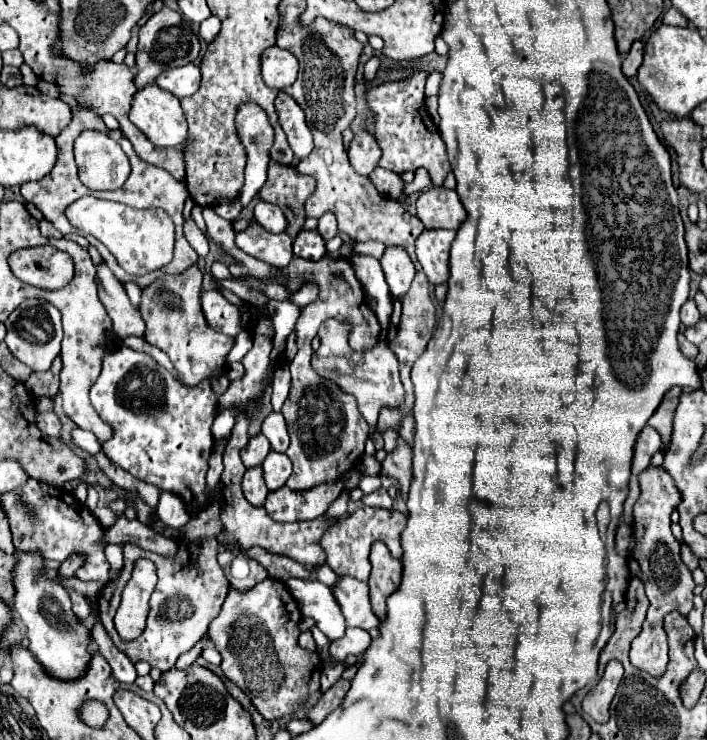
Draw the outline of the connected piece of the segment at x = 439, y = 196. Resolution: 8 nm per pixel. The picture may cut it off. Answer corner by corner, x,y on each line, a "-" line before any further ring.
432,187
420,193
416,201
418,219
426,229
454,229
466,221
466,209
454,189

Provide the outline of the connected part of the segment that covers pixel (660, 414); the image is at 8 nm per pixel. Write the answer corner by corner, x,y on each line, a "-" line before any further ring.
672,387
664,395
664,401
660,403
660,409
656,409
656,413
648,421
648,425
654,427
662,435
662,441
664,443
672,435
672,421
674,421
674,411
676,411
678,401
680,401
680,393
682,393
682,387

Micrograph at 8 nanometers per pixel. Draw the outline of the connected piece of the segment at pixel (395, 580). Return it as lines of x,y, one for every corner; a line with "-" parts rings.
380,541
372,543
372,553
370,553
370,563
372,563
372,575
368,579
370,585
370,603
372,611
380,621
386,617
386,597
400,587
400,577
402,577
402,563
394,559
388,551
388,547

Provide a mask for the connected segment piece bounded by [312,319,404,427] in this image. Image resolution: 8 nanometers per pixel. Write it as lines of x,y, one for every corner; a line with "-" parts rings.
336,319
325,321
317,334
320,338
320,346
312,357
312,367
324,379
334,379
336,377
334,373
344,375
344,381
336,381
336,385
344,393
350,393
356,399
362,417
368,421
368,425
376,427
380,409
384,405
400,405
404,399
404,389
398,377
398,359
388,349
386,343
378,343
372,349
364,349
364,351
354,351
348,345
350,329
352,327
348,323
339,322

